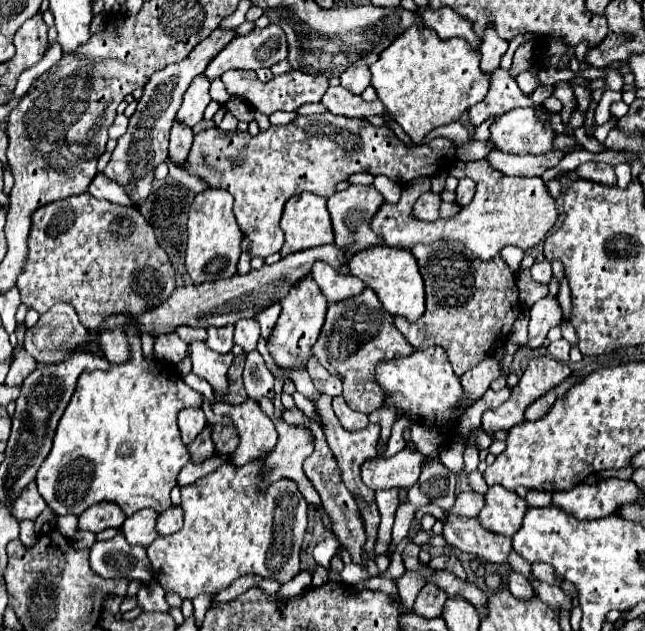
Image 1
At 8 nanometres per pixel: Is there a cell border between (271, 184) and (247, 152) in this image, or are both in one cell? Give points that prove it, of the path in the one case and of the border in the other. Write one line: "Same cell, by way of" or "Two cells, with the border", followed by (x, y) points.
Same cell, by way of (259, 155)

